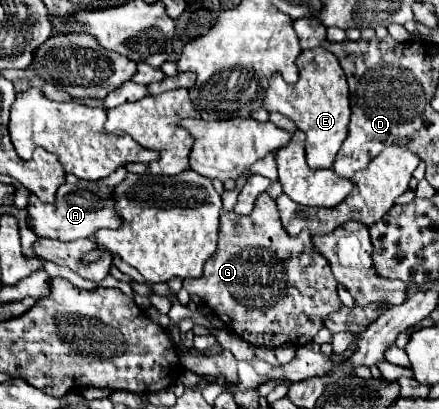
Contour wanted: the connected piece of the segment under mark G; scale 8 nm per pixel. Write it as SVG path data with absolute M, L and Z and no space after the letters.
M261 193L255 201L255 209L249 215L237 215L221 211L219 227L219 249L207 259L203 275L197 279L185 279L183 287L201 299L223 325L239 335L253 347L281 347L281 345L307 345L325 327L325 317L329 313L341 311L343 303L337 293L337 279L331 275L331 267L323 255L319 255L311 245L311 235L301 231L297 237L289 237L279 221L277 205L267 195Z

